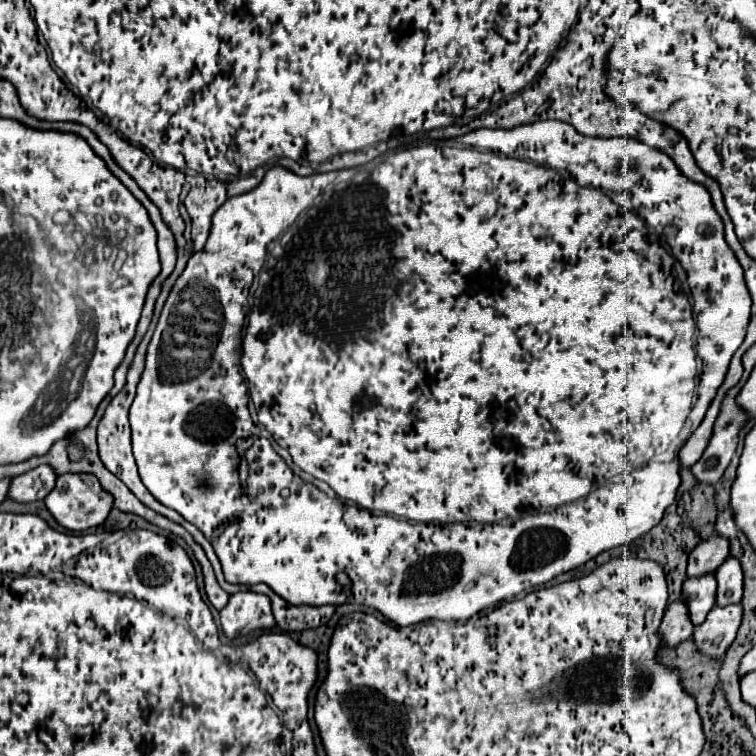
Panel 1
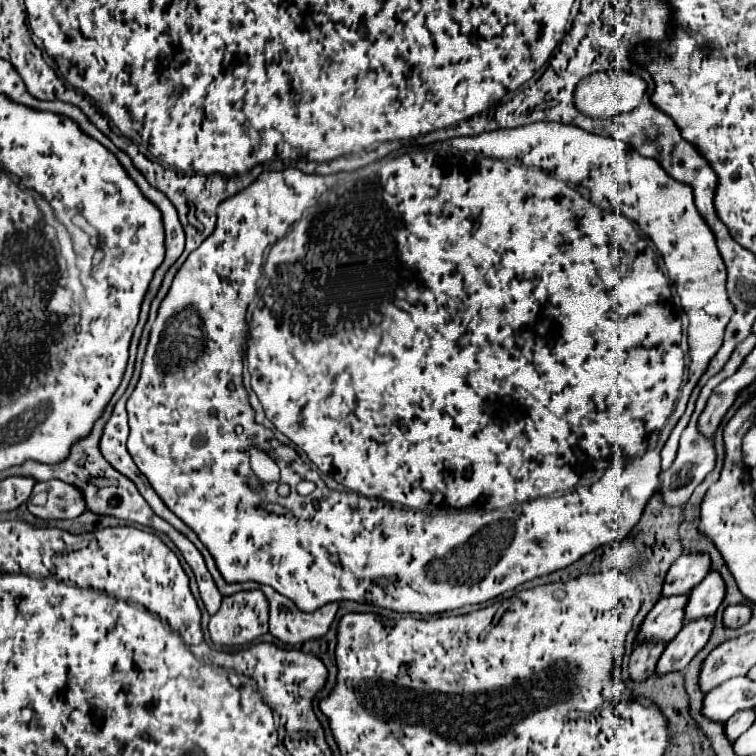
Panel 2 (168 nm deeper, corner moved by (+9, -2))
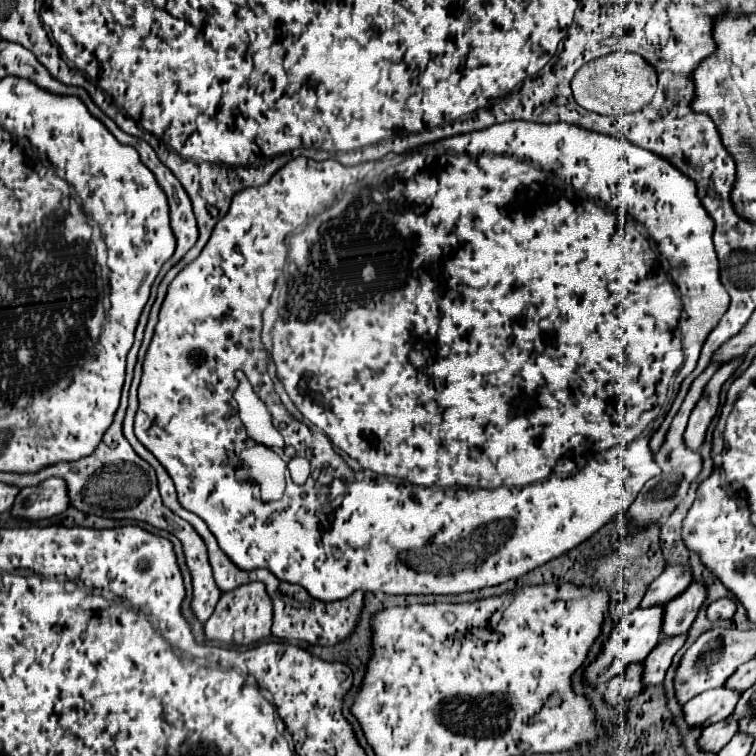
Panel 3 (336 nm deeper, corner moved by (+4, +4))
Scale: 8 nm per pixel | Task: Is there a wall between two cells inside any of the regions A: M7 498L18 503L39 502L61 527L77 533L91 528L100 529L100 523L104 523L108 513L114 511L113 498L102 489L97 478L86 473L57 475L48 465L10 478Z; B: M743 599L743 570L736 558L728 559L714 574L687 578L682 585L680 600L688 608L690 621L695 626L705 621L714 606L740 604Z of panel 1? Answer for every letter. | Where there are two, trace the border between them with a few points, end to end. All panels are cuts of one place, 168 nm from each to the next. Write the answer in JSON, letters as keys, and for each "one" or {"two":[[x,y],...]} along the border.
{"A":{"two":[[57,475],[55,484],[42,500],[42,503]]},"B":{"two":[[714,574],[716,582],[715,605]]}}

